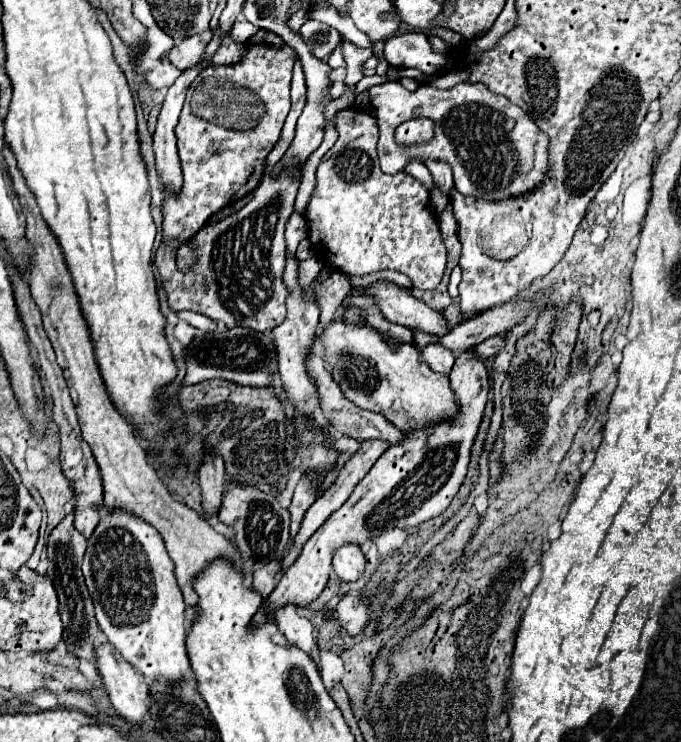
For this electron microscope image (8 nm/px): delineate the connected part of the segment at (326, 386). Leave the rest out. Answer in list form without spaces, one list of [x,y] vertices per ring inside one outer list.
[[[311,350],[307,354],[307,376],[315,382],[317,386],[317,394],[319,394],[319,402],[323,408],[323,416],[335,424],[335,430],[355,438],[355,440],[367,440],[367,438],[381,438],[381,440],[389,440],[391,444],[399,444],[399,440],[403,438],[403,432],[399,432],[393,424],[387,424],[387,420],[383,420],[383,416],[375,416],[371,412],[363,412],[361,408],[355,408],[349,400],[343,400],[343,394],[339,392],[339,386],[331,380],[331,374],[325,370],[323,358],[317,354],[317,350]]]

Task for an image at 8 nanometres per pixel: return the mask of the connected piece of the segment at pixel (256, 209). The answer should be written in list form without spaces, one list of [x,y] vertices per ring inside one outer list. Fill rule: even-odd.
[[[289,168],[283,170],[283,176],[279,180],[271,180],[265,176],[261,184],[253,192],[253,200],[241,208],[237,214],[217,222],[215,226],[203,226],[195,236],[189,240],[197,246],[197,260],[193,268],[187,272],[181,272],[177,268],[177,248],[186,241],[169,240],[169,244],[161,244],[155,252],[155,266],[161,274],[167,298],[169,298],[169,308],[171,310],[193,310],[199,314],[209,316],[215,322],[225,322],[227,328],[243,326],[251,328],[255,332],[265,332],[273,330],[285,320],[285,300],[287,300],[287,288],[283,288],[283,260],[285,260],[285,224],[293,212],[293,202],[297,196],[297,180],[289,176]],[[203,276],[207,276],[207,292],[203,292]]]

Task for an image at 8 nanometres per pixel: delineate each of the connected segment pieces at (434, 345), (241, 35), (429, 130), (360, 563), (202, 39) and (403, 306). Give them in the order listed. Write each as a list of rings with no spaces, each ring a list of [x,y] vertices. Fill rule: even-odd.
[[[431,342],[425,346],[425,350],[417,348],[417,352],[421,354],[421,360],[433,370],[433,372],[439,372],[439,374],[445,374],[449,376],[453,364],[455,364],[455,358],[451,354],[451,350],[443,348],[439,342]]]
[[[243,20],[243,22],[235,22],[235,24],[233,24],[231,36],[235,36],[235,40],[249,40],[249,38],[253,38],[257,32],[259,32],[257,26],[253,26],[251,22]]]
[[[407,120],[403,126],[397,128],[397,140],[401,144],[419,144],[419,142],[427,142],[431,140],[433,134],[433,124],[431,120]]]
[[[343,544],[333,552],[333,570],[341,580],[359,580],[365,574],[365,558],[357,544]]]
[[[211,30],[203,32],[203,34],[197,34],[197,36],[191,36],[183,42],[177,44],[177,48],[173,48],[169,52],[169,60],[181,68],[181,70],[187,70],[187,68],[195,68],[195,64],[199,64],[203,58],[205,58],[205,48],[207,44],[213,40],[213,34]]]
[[[373,282],[361,296],[371,296],[381,310],[381,316],[389,322],[421,328],[423,332],[441,336],[447,334],[447,322],[441,312],[431,310],[425,302],[415,300],[407,290],[393,282]]]

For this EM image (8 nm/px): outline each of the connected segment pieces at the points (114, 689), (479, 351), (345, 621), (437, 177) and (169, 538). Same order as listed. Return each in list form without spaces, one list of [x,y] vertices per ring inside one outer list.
[[[103,642],[95,646],[97,672],[107,688],[111,706],[133,724],[143,724],[147,712],[147,684],[145,678],[127,660],[123,660],[113,644]]]
[[[493,336],[491,340],[485,340],[483,344],[475,346],[475,348],[473,348],[473,350],[475,350],[473,354],[475,354],[479,360],[487,360],[487,358],[495,356],[503,346],[505,346],[505,340],[503,340],[501,336]]]
[[[343,594],[339,604],[333,610],[329,610],[327,618],[339,620],[347,634],[357,636],[367,626],[367,620],[369,620],[369,602],[365,602],[361,596]]]
[[[427,160],[427,162],[423,162],[423,164],[429,168],[429,172],[431,172],[431,176],[433,176],[433,182],[447,194],[447,192],[453,188],[451,166],[449,166],[447,162],[443,162],[443,160]]]
[[[7,146],[3,150],[3,156],[5,156],[7,168],[9,168],[9,176],[13,180],[13,188],[21,200],[23,214],[27,216],[27,242],[33,246],[33,268],[29,274],[31,296],[43,314],[43,327],[47,330],[47,335],[51,340],[56,360],[63,368],[71,398],[75,400],[83,440],[91,446],[93,456],[99,464],[101,478],[103,478],[105,508],[109,512],[113,508],[121,508],[121,510],[127,510],[135,516],[141,516],[145,522],[149,522],[161,534],[161,538],[167,546],[167,552],[175,562],[177,584],[183,592],[185,604],[195,606],[199,596],[193,590],[193,578],[199,574],[199,570],[203,570],[211,560],[215,560],[219,556],[231,558],[235,568],[239,568],[241,572],[245,572],[243,564],[241,564],[239,556],[235,554],[233,546],[221,534],[217,534],[205,518],[201,518],[195,510],[187,508],[185,504],[173,500],[167,486],[157,476],[155,468],[147,462],[145,450],[143,450],[141,442],[137,440],[137,436],[133,434],[131,424],[117,412],[111,398],[107,396],[107,390],[103,386],[101,374],[99,374],[97,364],[95,364],[95,354],[93,354],[93,344],[91,344],[91,338],[87,332],[87,322],[83,320],[79,300],[75,296],[75,288],[71,284],[67,264],[63,260],[63,252],[61,252],[55,236],[47,228],[45,220],[41,218],[37,200],[35,200],[35,196],[31,196],[31,190],[27,188],[21,172],[15,164],[15,158],[11,156],[11,150]]]

